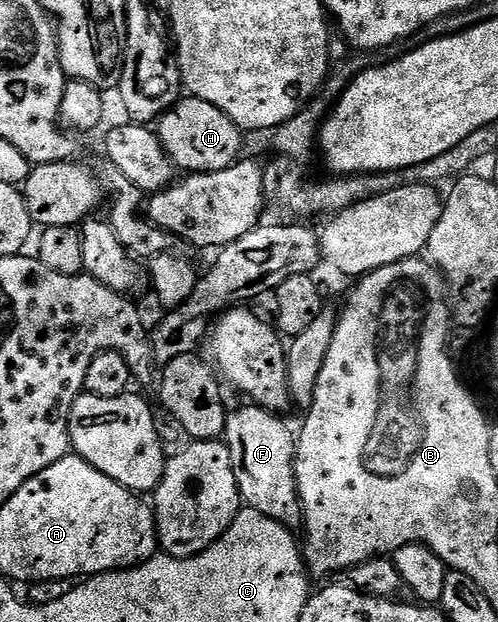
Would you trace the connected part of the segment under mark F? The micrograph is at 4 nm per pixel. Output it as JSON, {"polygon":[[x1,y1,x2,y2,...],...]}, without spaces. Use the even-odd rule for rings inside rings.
{"polygon":[[246,406,228,414,225,432,240,500,250,510,265,513,265,517,285,527,298,528,303,522,303,504,299,501,299,489,295,485,296,436,279,420,282,418,278,414,264,407]]}

